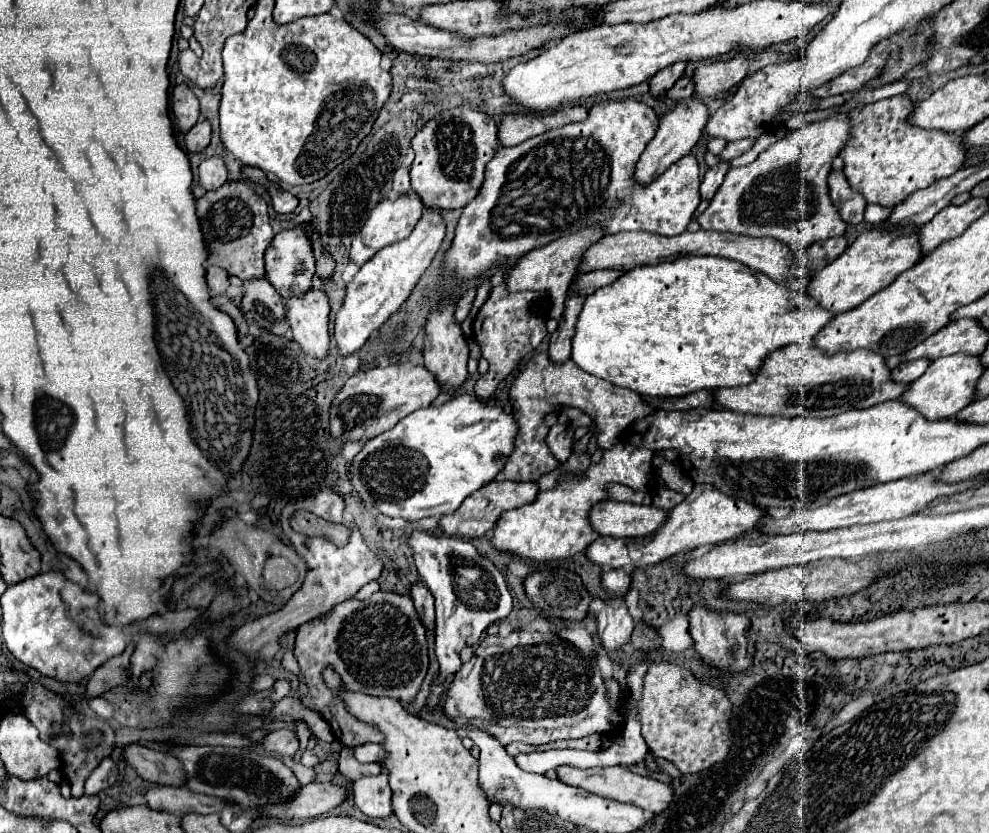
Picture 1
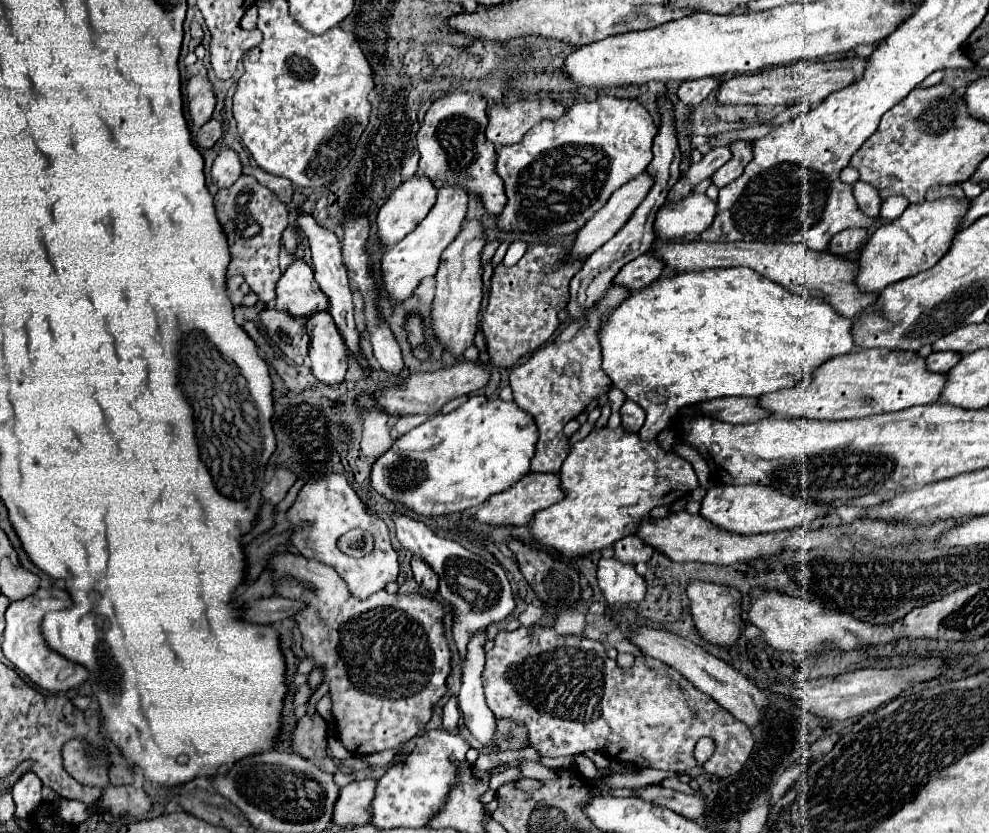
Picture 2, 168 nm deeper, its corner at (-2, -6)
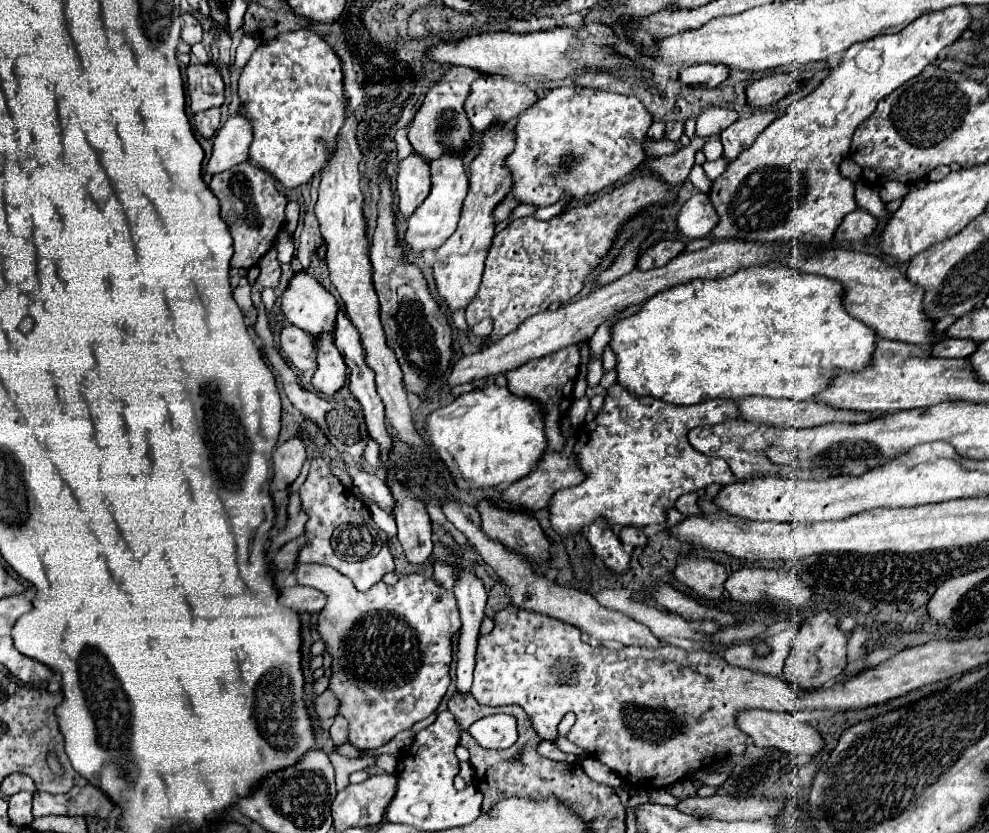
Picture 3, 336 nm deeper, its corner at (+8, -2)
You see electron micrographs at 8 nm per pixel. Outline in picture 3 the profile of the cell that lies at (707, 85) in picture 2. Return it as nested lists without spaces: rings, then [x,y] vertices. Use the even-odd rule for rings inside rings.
[[[692,65],[680,71],[680,83],[688,87],[712,89],[728,77],[728,67],[724,65]]]

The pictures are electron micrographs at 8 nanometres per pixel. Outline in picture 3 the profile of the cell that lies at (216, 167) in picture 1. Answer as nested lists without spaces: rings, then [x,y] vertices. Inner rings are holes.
[[[234,115],[214,135],[212,157],[206,165],[208,175],[218,175],[228,167],[248,161],[248,147],[252,143],[252,125],[242,115]]]

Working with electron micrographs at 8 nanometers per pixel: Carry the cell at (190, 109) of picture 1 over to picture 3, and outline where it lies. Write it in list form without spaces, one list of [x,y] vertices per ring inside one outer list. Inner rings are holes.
[[[188,65],[186,79],[192,113],[220,107],[224,103],[224,83],[214,65]]]

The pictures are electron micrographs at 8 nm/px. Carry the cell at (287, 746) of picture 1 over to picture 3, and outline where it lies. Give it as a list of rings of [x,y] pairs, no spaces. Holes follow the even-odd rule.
[[[324,691],[318,699],[314,699],[314,709],[316,709],[316,719],[320,723],[320,729],[330,729],[334,715],[338,713],[338,703],[336,697],[332,695],[332,691]]]

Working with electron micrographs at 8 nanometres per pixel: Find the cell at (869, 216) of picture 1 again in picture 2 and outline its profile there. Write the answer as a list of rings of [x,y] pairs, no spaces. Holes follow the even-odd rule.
[[[892,195],[890,199],[886,199],[886,201],[882,203],[880,217],[882,217],[884,221],[894,221],[894,219],[898,219],[898,217],[904,213],[904,209],[906,209],[908,205],[910,205],[908,199],[902,199],[900,195]]]

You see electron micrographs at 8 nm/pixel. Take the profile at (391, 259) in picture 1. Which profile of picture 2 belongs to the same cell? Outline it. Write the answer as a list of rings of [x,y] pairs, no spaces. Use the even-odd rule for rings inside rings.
[[[454,185],[440,187],[436,205],[430,209],[426,219],[412,233],[408,233],[400,243],[396,243],[384,253],[382,275],[384,275],[386,293],[390,295],[392,303],[402,303],[404,299],[408,299],[424,277],[436,273],[442,251],[448,247],[450,241],[454,241],[454,237],[462,227],[466,209],[468,209],[468,193],[462,191],[462,187],[454,187]]]

